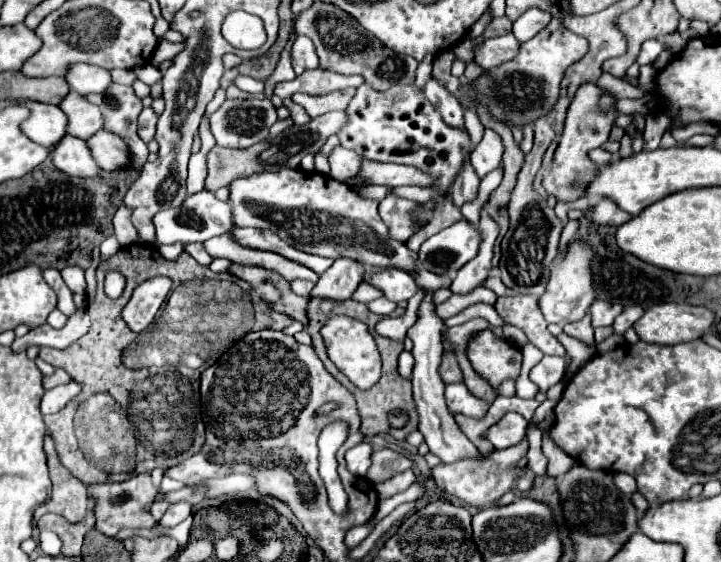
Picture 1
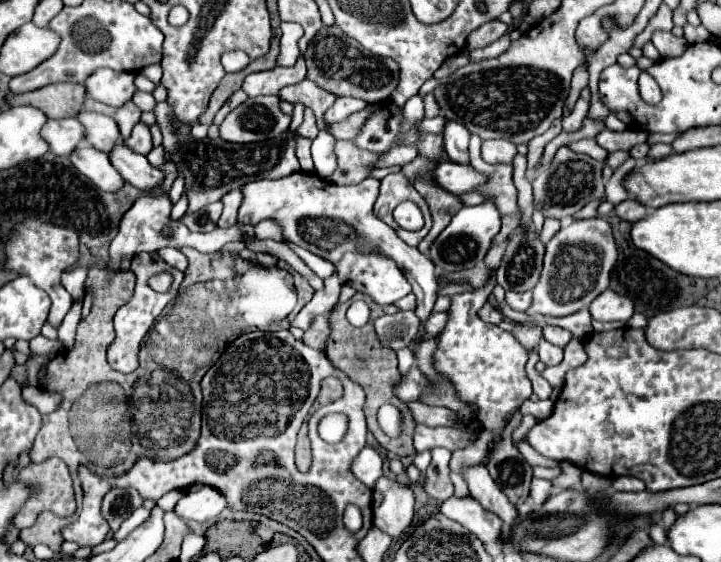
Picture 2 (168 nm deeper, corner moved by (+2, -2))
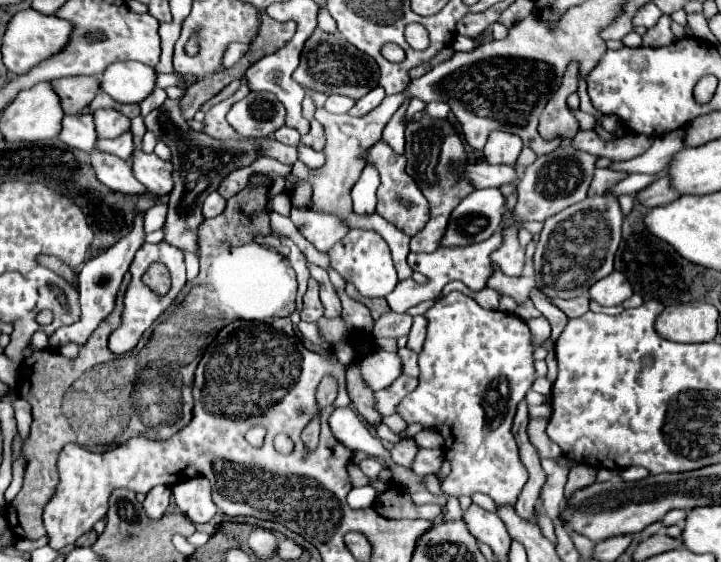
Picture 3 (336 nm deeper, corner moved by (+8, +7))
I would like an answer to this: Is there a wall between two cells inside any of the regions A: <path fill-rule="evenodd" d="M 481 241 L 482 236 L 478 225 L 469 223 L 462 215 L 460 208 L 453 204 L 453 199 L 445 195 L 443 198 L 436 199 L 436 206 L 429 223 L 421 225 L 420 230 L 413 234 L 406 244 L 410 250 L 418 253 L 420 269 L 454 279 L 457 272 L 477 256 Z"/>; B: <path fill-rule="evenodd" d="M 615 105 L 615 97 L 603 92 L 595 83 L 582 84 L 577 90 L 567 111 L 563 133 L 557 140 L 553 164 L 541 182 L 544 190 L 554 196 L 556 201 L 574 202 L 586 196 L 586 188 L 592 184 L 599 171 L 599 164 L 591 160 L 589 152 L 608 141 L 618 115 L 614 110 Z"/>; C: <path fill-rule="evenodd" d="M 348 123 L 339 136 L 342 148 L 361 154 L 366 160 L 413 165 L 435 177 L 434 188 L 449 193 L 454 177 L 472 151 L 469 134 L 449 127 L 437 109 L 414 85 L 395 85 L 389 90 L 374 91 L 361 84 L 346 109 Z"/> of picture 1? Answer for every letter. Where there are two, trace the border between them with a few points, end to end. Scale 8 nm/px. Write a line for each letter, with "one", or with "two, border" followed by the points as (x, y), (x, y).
A: two, border (463, 218), (461, 217), (431, 235), (419, 247), (418, 252)
B: one
C: one

